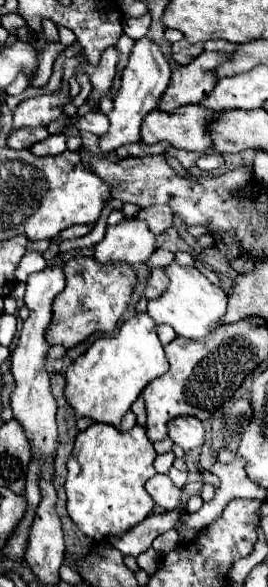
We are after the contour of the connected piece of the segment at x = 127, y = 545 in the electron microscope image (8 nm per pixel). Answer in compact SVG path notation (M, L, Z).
M167 511L161 515L149 515L139 525L129 529L123 537L113 539L111 543L121 549L123 555L141 555L151 547L151 543L165 531L175 527L175 521L179 519L181 511Z

